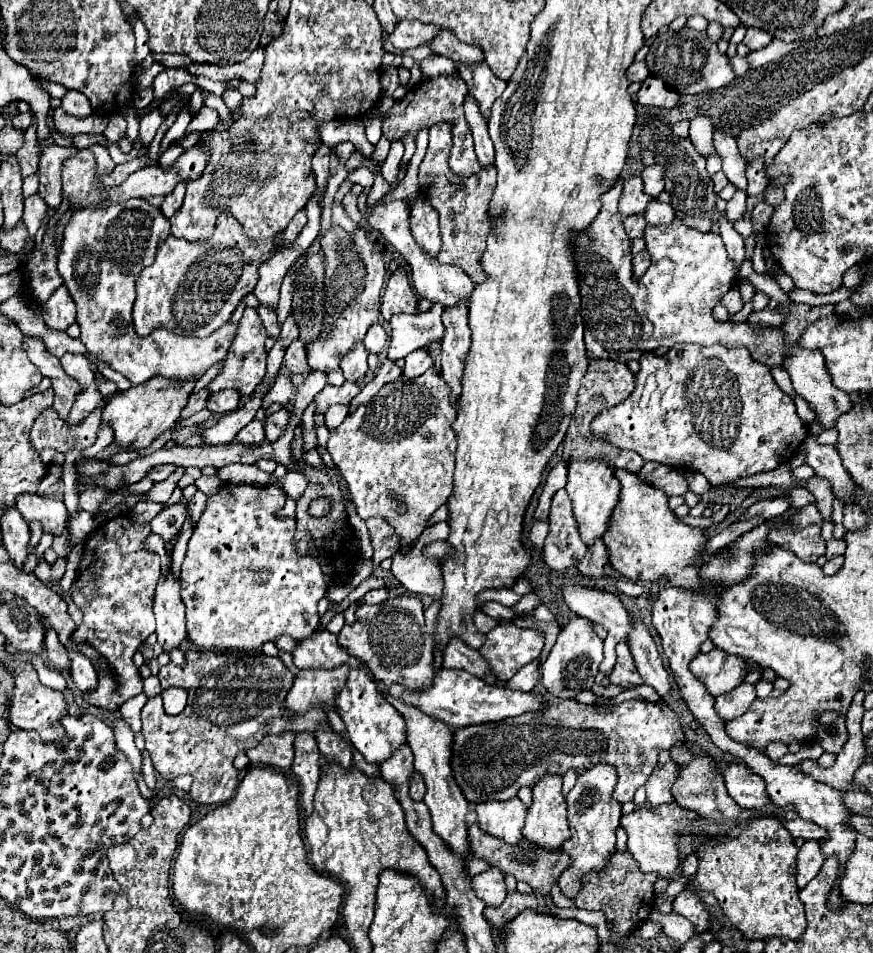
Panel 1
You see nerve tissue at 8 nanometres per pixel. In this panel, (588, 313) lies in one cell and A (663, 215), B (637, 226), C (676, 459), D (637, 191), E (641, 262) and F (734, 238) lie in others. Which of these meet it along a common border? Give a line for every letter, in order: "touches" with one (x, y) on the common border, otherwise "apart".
A: touches (661, 224)
B: touches (624, 230)
C: touches (724, 346)
D: touches (622, 189)
E: touches (647, 269)
F: touches (726, 251)

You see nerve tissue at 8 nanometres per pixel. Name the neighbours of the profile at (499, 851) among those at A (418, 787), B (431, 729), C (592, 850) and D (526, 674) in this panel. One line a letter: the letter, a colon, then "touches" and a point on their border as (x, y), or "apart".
A: apart
B: touches (468, 839)
C: touches (567, 866)
D: apart

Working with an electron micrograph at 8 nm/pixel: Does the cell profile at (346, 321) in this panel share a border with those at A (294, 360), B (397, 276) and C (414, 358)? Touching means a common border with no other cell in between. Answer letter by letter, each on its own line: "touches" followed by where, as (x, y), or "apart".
A: touches (306, 359)
B: touches (380, 302)
C: apart

